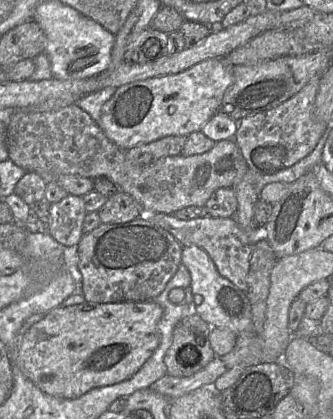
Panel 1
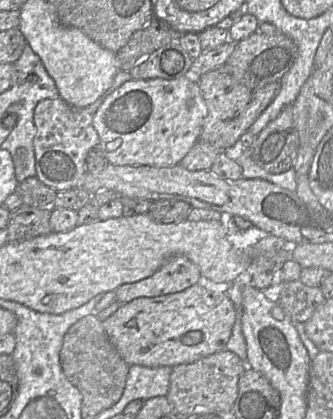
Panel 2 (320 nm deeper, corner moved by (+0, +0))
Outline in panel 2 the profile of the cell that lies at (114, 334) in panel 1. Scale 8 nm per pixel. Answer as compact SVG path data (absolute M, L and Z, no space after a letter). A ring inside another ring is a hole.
M196 283L181 292L124 303L103 321L103 326L130 366L175 367L224 350L236 319L237 309L226 292L213 292Z

